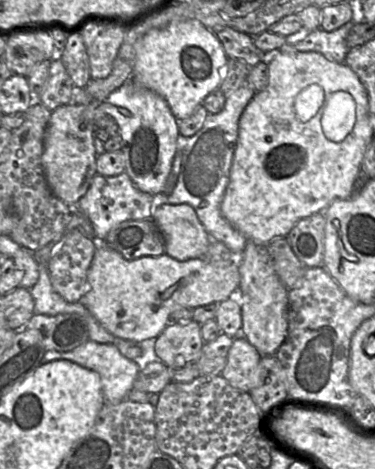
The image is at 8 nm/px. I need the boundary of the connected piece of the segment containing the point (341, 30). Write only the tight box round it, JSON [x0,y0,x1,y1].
[294,20,355,63]

